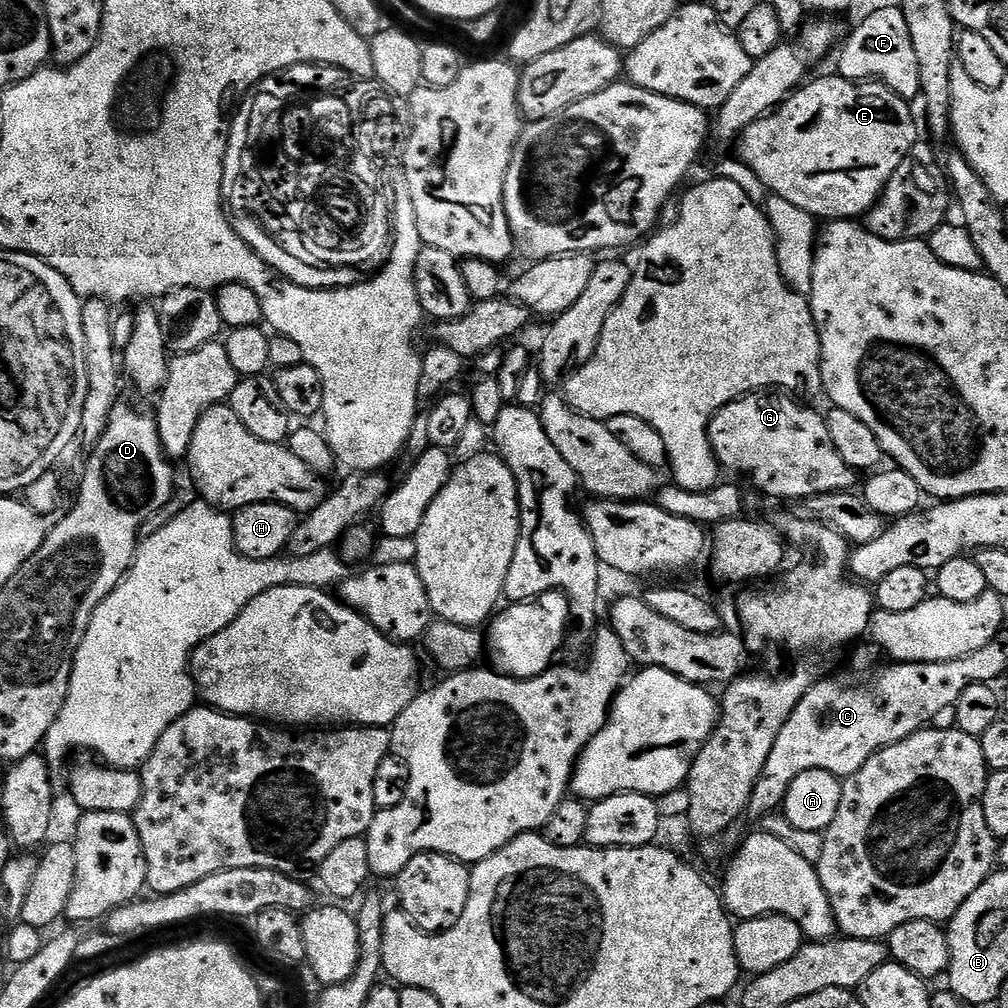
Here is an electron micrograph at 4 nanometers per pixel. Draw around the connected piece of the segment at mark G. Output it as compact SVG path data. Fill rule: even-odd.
M761 390L747 392L745 396L722 406L722 410L713 414L712 421L708 424L712 453L716 455L721 469L728 471L729 468L732 472L749 476L758 491L765 492L776 500L803 502L814 496L855 489L858 473L856 469L846 466L846 462L842 462L842 454L834 450L834 438L830 438L825 413L815 412L804 404L807 403L784 390Z

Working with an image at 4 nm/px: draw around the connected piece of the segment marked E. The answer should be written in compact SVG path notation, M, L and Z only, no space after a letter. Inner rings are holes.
M839 74L824 76L821 80L811 80L809 79L803 86L797 87L779 108L765 114L762 119L755 120L750 126L746 126L746 130L741 132L738 137L738 145L740 144L738 156L746 166L750 166L750 170L754 170L754 174L758 174L758 178L762 178L762 182L768 187L771 195L786 198L786 202L798 206L798 210L806 210L811 216L824 222L856 220L863 217L876 205L878 198L884 192L886 182L894 174L894 170L898 170L898 166L902 166L904 159L911 153L912 147L918 143L916 120L912 117L913 105L909 101L903 100L897 92L879 82L846 80Z

